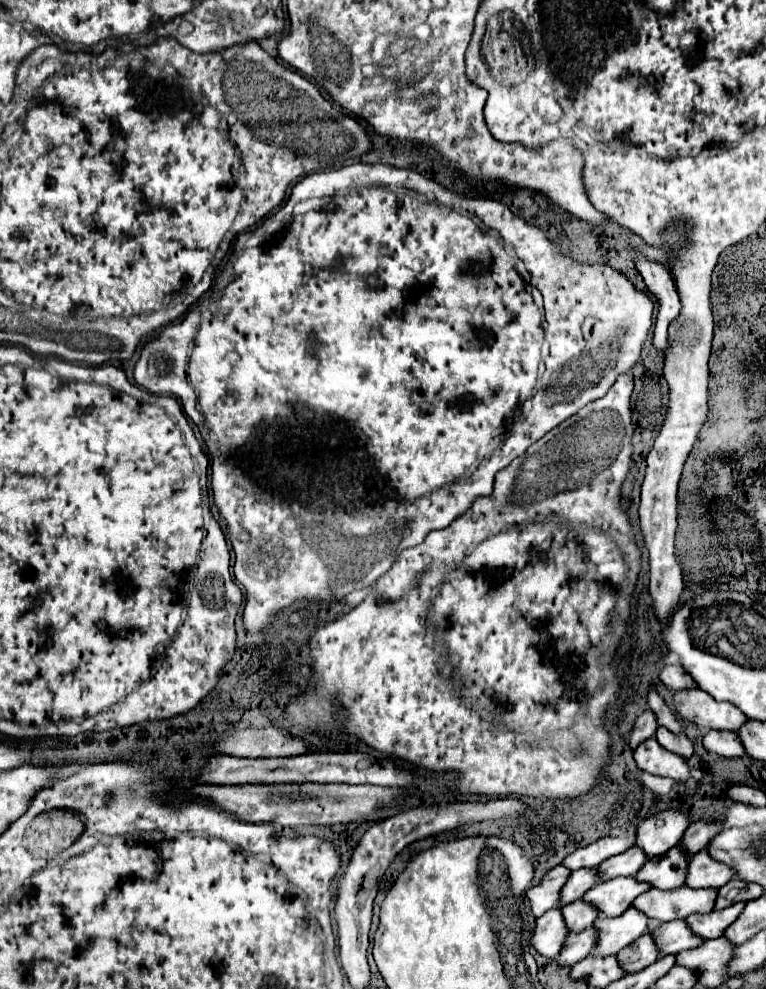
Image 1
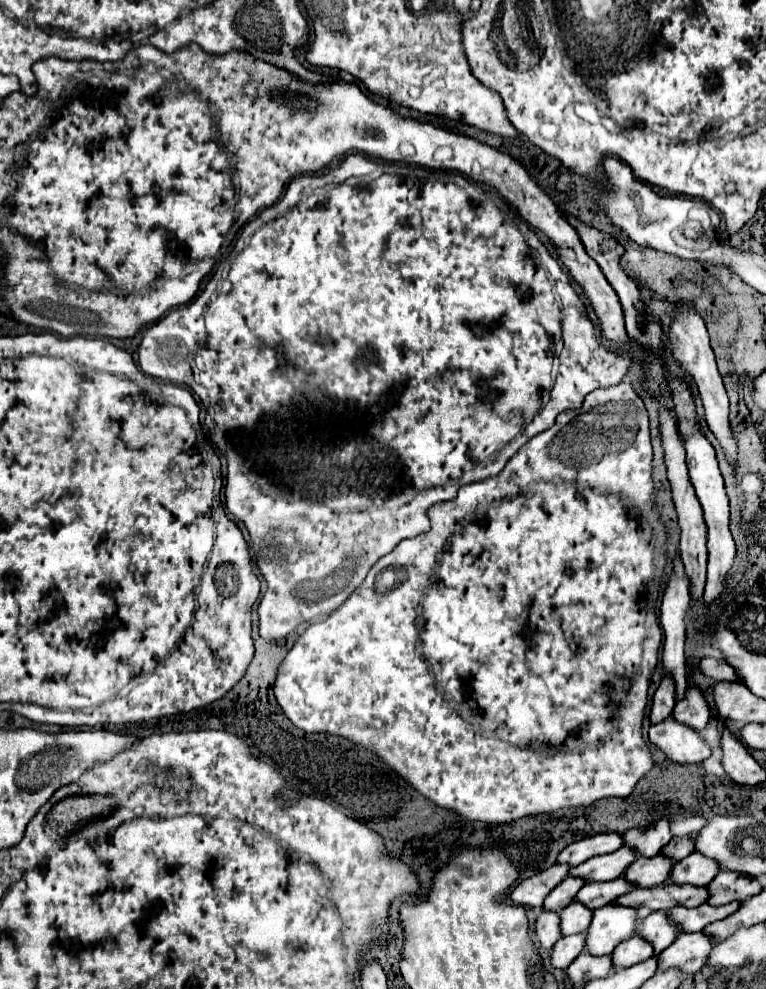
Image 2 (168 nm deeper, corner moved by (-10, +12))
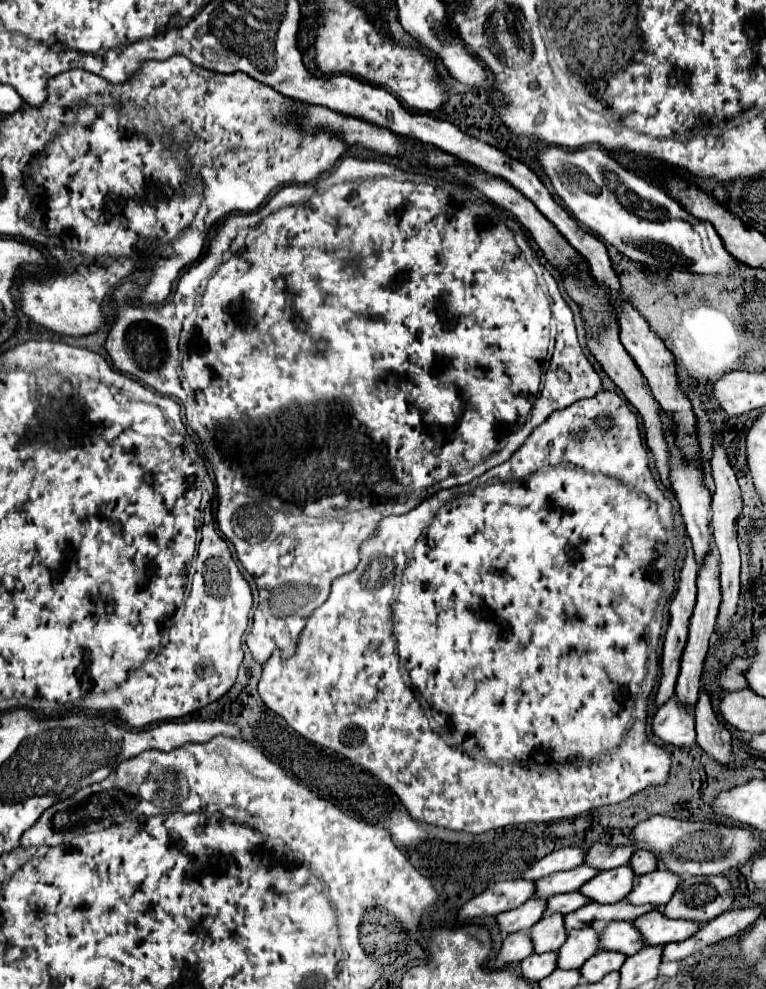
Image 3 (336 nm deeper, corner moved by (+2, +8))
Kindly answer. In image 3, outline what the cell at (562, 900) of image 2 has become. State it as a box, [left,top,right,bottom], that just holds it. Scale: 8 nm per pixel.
[496,898,546,934]

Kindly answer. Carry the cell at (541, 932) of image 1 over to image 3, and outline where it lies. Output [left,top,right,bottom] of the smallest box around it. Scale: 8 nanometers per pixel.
[488,932,534,968]

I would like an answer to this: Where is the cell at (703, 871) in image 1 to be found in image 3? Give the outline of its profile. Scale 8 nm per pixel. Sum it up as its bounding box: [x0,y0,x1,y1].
[626,870,680,910]

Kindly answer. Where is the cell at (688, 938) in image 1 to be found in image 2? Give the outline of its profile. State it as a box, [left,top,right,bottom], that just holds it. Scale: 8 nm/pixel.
[640,912,678,954]

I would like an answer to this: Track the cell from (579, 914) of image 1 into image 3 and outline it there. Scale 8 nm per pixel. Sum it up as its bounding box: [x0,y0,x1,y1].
[530,914,566,954]

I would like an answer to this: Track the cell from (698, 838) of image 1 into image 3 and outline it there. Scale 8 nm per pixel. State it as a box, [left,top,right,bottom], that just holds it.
[628,850,656,876]

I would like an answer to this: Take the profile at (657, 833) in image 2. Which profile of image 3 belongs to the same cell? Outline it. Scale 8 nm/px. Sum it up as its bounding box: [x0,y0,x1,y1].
[586,844,636,872]

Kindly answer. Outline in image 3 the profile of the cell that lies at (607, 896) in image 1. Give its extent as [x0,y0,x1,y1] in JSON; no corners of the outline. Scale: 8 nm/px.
[546,892,590,914]

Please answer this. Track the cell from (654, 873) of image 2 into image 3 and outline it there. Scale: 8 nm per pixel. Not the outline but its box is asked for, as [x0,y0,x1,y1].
[580,866,636,904]

